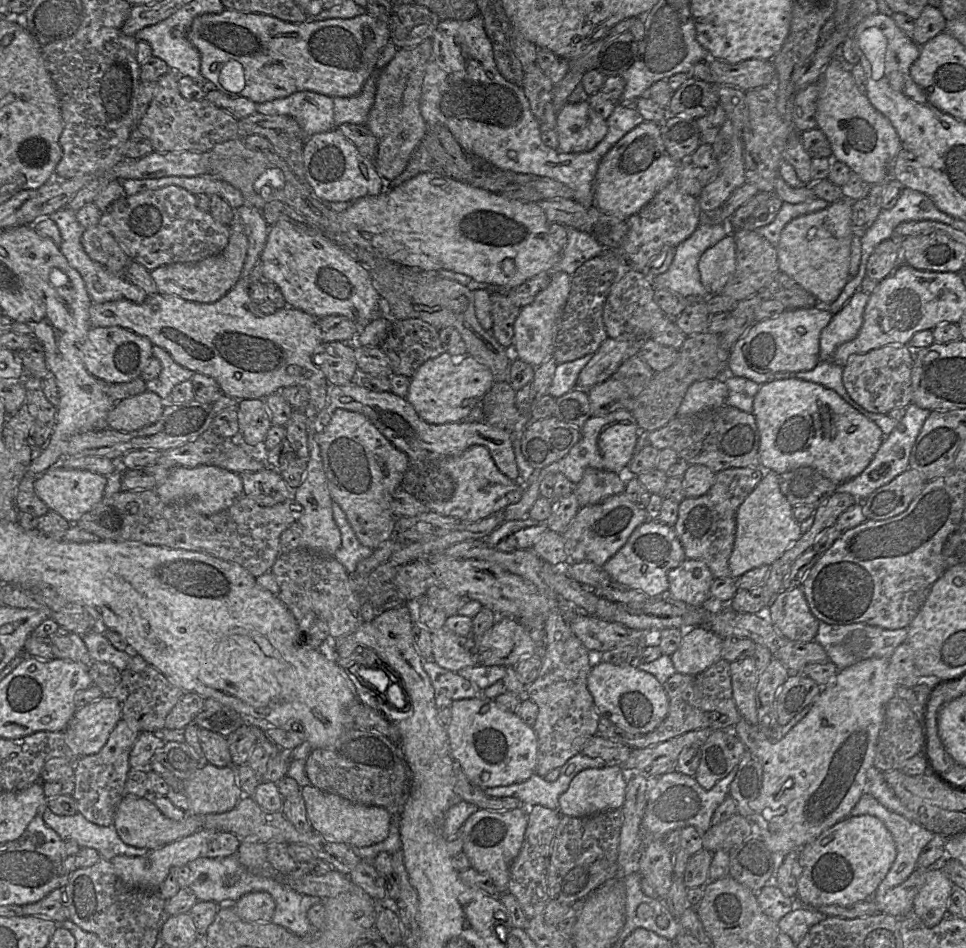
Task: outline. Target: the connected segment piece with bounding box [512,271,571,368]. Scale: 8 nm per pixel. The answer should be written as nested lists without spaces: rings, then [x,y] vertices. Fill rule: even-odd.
[[[551,272],[547,287],[530,304],[520,308],[514,322],[512,344],[516,348],[516,357],[534,368],[553,357],[558,324],[569,295],[570,282],[571,275],[566,272]]]

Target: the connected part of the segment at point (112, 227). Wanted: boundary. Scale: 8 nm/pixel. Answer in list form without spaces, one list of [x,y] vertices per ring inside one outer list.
[[[165,186],[127,196],[102,214],[99,224],[108,229],[126,255],[148,271],[173,263],[196,263],[221,253],[229,239],[229,226],[217,222],[209,212],[199,209],[194,195],[178,186]]]

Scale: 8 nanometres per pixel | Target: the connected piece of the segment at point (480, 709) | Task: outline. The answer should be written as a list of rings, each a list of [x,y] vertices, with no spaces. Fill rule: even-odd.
[[[478,695],[452,702],[451,720],[446,726],[450,754],[458,762],[468,779],[482,789],[508,786],[527,780],[535,773],[538,740],[534,729],[514,712],[502,709],[493,699]]]

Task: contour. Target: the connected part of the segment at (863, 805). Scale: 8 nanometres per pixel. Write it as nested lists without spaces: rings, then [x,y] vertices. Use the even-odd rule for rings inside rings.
[[[865,791],[849,816],[872,815],[879,818],[892,834],[896,844],[897,856],[883,881],[877,887],[874,896],[883,896],[887,890],[903,883],[918,867],[918,858],[924,847],[933,839],[935,833],[926,829],[920,823],[888,810],[880,804],[868,791]]]

